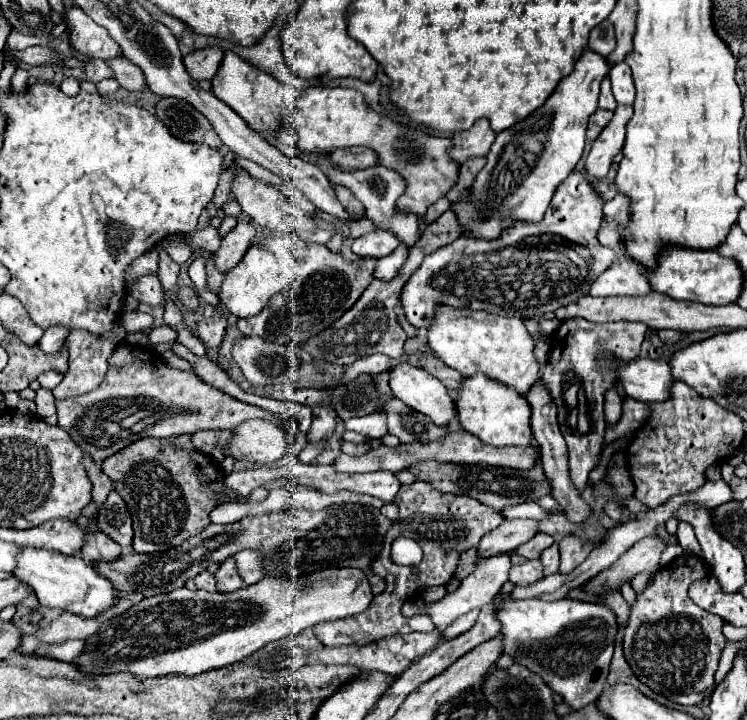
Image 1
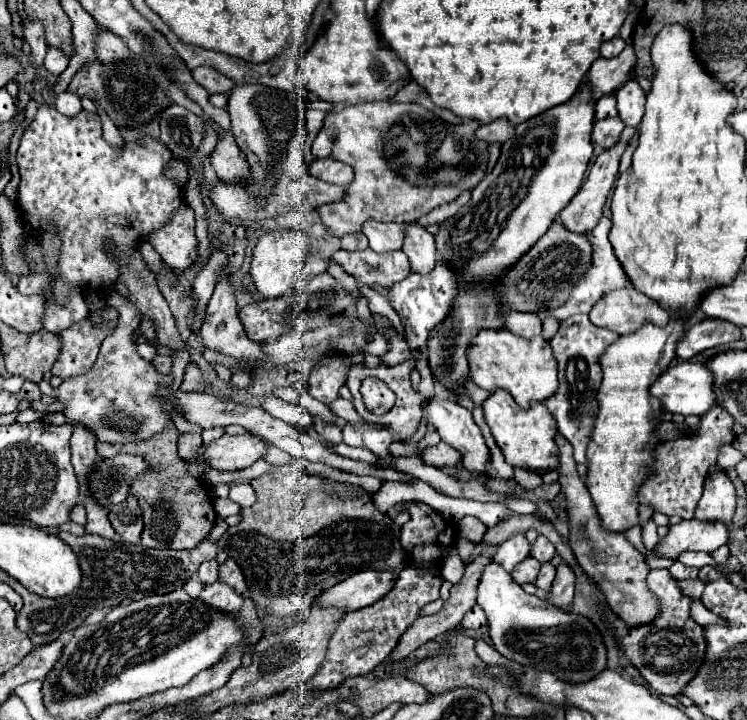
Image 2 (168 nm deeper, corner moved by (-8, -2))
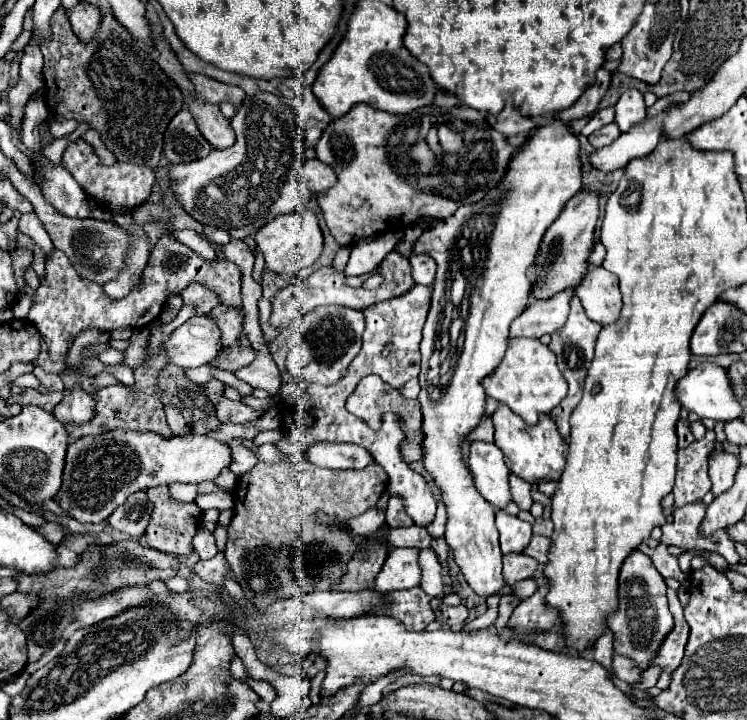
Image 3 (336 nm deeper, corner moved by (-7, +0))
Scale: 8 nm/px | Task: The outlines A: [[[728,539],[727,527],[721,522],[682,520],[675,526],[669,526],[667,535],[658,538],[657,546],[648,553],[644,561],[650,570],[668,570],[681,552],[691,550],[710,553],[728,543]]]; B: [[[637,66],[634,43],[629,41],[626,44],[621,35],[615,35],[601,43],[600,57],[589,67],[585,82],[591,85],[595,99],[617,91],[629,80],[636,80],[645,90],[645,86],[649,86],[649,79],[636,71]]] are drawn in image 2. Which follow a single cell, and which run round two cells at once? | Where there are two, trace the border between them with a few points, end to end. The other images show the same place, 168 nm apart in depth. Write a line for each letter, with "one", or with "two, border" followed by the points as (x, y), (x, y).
A: two, border (651, 552), (663, 557), (675, 560)
B: two, border (626, 44), (616, 55), (608, 58), (600, 57)

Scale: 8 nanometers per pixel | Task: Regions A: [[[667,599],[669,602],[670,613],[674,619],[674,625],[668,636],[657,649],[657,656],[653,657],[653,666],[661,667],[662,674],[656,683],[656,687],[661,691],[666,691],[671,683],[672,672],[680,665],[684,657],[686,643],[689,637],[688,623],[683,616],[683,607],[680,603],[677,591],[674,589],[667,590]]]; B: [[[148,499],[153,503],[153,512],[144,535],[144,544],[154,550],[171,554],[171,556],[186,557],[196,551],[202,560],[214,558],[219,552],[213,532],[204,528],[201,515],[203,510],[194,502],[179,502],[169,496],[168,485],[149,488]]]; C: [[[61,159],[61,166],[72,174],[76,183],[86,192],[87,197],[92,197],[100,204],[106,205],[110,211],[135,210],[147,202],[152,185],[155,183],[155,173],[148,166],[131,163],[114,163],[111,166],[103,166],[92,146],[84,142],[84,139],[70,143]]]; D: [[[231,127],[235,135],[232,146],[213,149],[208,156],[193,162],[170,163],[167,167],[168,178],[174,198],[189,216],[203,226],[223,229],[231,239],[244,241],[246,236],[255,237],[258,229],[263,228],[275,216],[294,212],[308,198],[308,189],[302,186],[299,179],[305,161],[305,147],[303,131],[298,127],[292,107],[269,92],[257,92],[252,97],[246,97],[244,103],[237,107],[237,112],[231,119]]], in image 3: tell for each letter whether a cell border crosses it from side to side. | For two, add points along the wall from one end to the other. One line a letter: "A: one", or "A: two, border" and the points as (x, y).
A: one
B: two, border (200, 520), (191, 540), (193, 549)
C: one
D: one

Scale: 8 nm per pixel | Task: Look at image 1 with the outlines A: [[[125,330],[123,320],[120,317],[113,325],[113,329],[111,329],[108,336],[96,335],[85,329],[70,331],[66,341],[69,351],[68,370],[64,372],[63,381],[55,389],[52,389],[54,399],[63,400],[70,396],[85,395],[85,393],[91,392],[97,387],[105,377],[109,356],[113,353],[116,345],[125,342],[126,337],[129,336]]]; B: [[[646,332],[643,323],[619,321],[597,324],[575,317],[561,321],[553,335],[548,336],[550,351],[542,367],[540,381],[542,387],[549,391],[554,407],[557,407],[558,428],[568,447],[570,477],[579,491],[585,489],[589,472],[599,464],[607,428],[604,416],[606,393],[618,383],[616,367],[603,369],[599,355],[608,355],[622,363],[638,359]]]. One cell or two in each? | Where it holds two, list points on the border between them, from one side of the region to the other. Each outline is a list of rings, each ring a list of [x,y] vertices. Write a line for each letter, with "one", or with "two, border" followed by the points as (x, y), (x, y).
A: one
B: one

